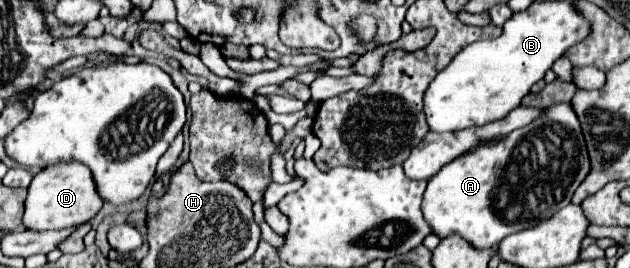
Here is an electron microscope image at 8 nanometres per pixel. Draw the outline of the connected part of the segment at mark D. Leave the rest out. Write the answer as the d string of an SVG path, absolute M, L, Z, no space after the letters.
M79 162L57 164L43 168L29 184L29 196L25 202L23 224L29 230L63 230L69 226L79 226L89 222L103 206L103 200L97 196L95 180L91 170Z

